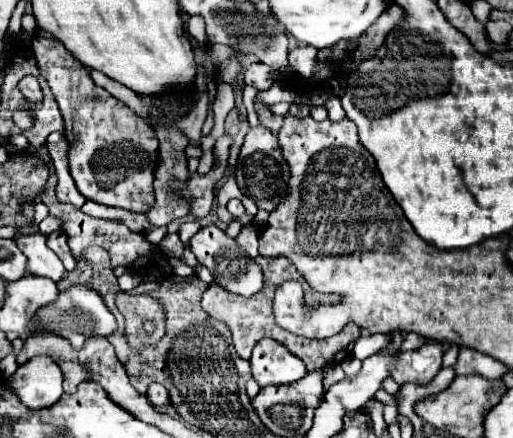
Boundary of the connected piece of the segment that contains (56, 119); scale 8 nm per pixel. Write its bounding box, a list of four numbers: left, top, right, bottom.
[24,76,64,150]

